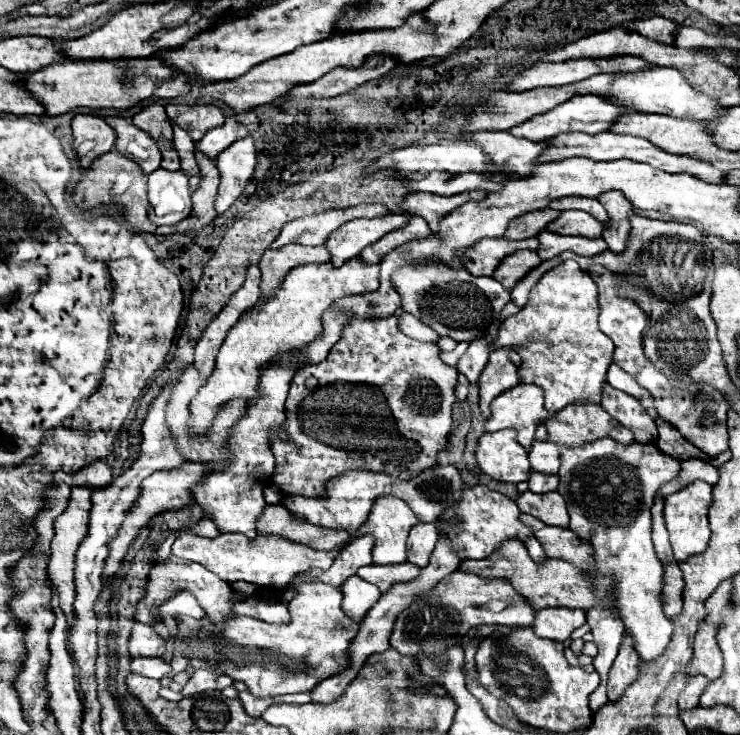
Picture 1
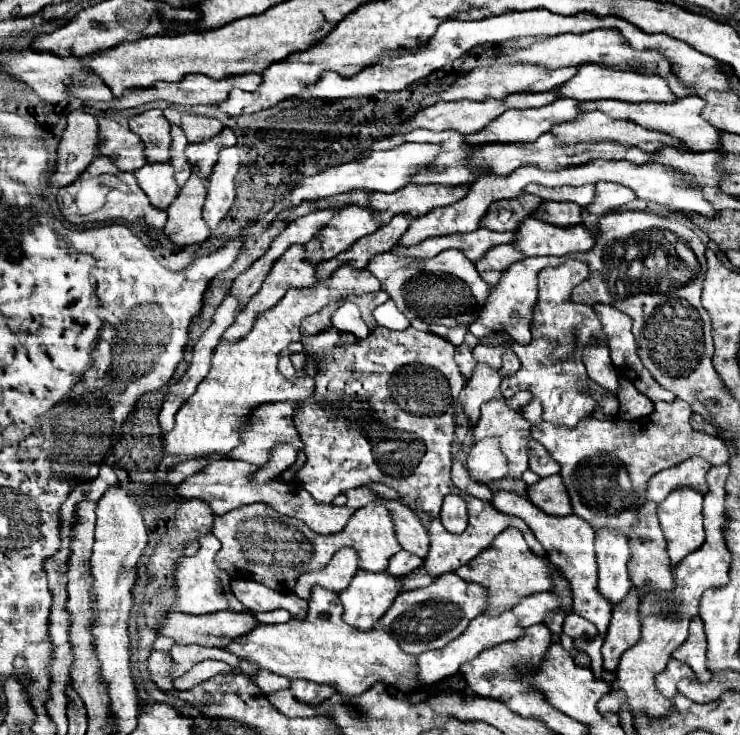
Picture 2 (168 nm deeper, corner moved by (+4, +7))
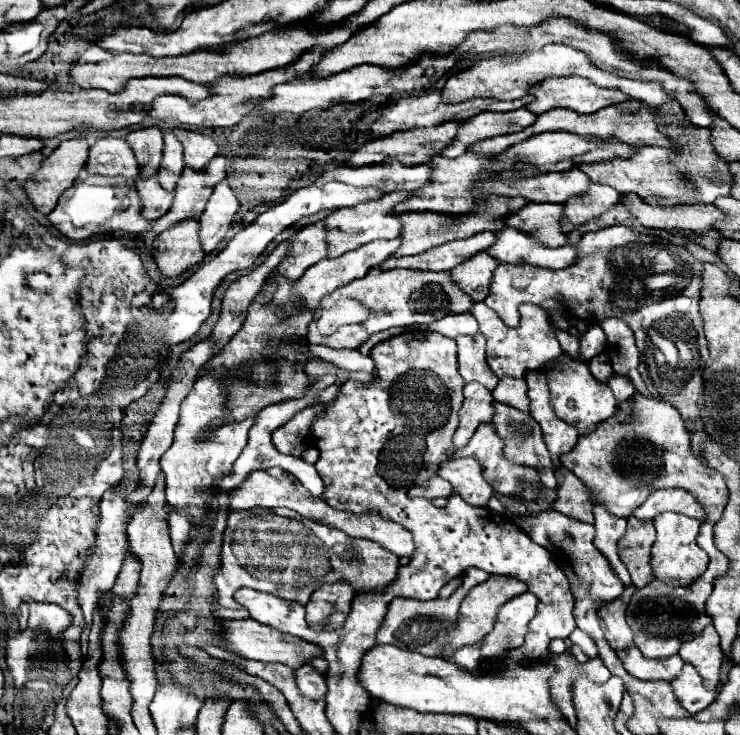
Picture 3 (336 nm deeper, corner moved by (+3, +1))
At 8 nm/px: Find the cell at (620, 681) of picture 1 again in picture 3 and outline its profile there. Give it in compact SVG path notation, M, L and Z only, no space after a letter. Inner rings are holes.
M631 583L629 587L625 587L625 591L617 599L603 603L597 613L601 629L605 631L605 639L609 641L609 645L615 651L627 649L633 645L633 631L629 629L629 625L625 621L625 611L627 611L627 603L633 597L635 589L637 587Z

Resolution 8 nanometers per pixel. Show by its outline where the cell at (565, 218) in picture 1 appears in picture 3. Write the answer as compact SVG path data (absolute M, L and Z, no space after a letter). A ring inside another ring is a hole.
M527 203L523 209L507 215L505 223L539 239L545 247L561 247L567 235L559 227L563 207L559 203Z

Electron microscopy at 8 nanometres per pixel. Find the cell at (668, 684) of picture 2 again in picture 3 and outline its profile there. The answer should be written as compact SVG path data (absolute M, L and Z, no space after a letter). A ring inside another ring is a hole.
M629 647L625 651L617 651L627 673L641 681L673 681L683 667L683 659L679 655L671 655L667 659L647 659L641 655L637 647Z

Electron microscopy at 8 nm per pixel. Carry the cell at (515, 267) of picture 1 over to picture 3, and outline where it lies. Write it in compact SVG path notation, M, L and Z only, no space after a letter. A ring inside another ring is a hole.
M479 253L479 255L473 255L471 259L463 261L461 265L453 267L447 273L459 285L459 289L465 291L471 299L483 301L489 293L489 281L491 281L497 265L499 263L495 259L491 259L487 253Z

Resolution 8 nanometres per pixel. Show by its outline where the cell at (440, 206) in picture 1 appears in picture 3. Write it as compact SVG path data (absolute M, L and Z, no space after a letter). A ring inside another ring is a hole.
M393 191L393 193L383 195L381 199L365 201L365 203L351 207L351 209L337 209L331 215L327 215L323 219L325 231L327 231L327 259L329 257L331 259L341 257L343 253L359 249L365 243L375 241L375 239L395 239L395 237L399 237L401 223L399 223L399 215L393 213L393 205L405 201L407 197L409 197L409 193L405 193L405 191Z

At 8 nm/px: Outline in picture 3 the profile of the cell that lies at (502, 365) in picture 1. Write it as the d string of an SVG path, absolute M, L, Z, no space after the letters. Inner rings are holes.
M467 383L465 401L459 411L459 427L453 435L453 447L449 449L447 457L451 457L457 449L465 447L481 423L491 423L491 401L493 395L479 383Z

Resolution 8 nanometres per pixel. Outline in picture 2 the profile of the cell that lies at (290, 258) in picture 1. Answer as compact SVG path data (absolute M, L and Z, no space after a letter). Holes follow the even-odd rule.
M292 245L292 247L288 247L286 253L284 253L282 257L278 257L278 261L272 265L272 269L270 269L268 277L264 279L260 291L248 301L248 305L246 305L246 307L242 309L242 313L236 317L234 325L232 325L230 329L226 329L226 333L224 333L222 337L224 337L226 341L236 341L238 337L246 335L246 333L250 331L250 325L254 323L254 317L256 317L258 313L270 309L270 305L276 305L276 303L284 297L286 289L290 289L290 285L314 285L314 281L318 281L316 265L314 265L312 261L306 259L306 251L304 251L304 247L302 247L302 245Z

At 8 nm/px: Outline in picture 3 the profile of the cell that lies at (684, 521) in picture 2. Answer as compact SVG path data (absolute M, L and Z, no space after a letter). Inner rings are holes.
M661 513L655 517L655 529L657 529L657 539L651 549L651 565L653 565L653 575L655 579L661 579L663 583L675 585L687 585L695 581L707 567L709 557L703 549L697 547L695 539L699 535L701 521L685 517L681 513Z

